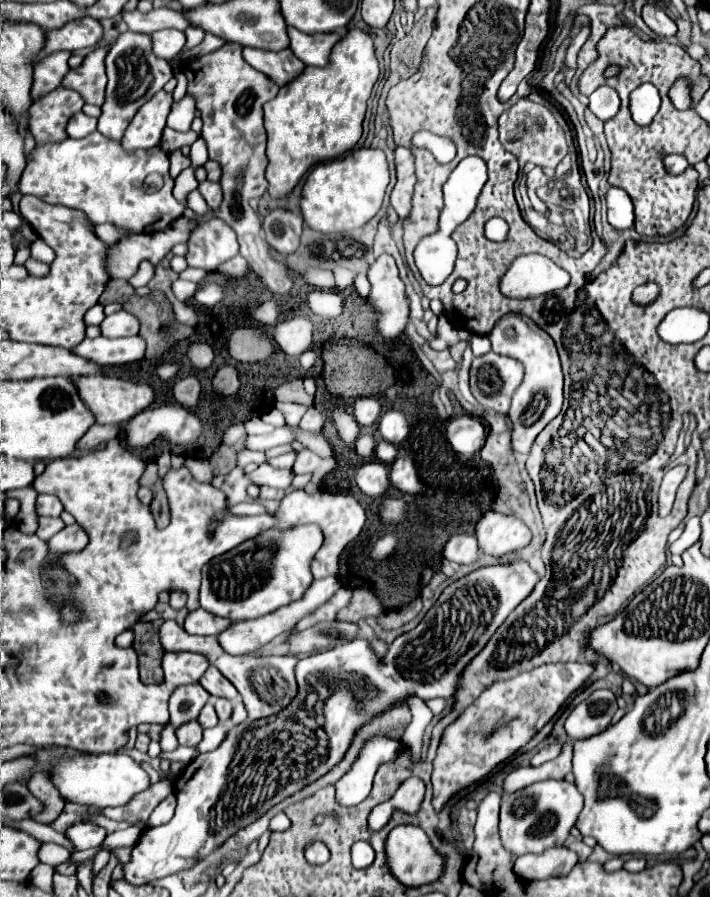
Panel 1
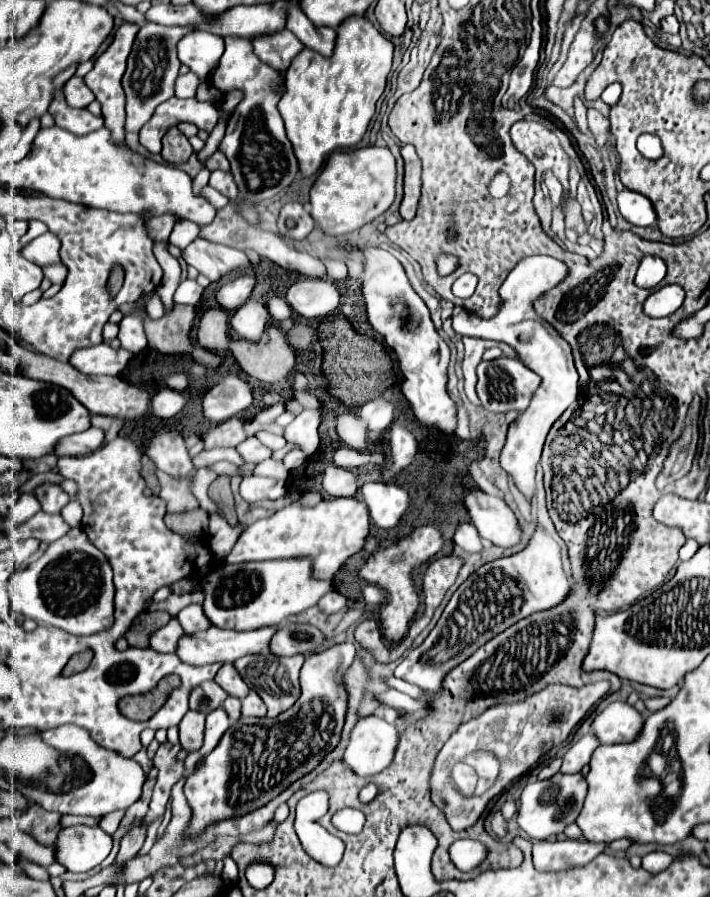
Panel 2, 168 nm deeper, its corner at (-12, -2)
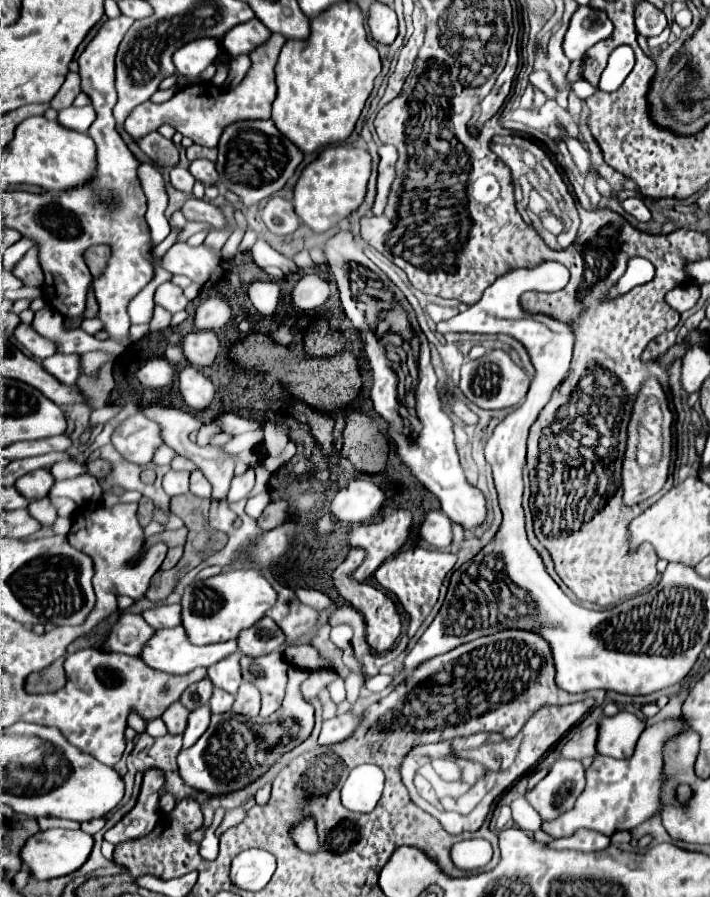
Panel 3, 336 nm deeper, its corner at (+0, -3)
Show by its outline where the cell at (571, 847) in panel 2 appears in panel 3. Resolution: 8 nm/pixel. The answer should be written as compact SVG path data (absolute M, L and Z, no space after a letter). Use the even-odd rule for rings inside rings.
M579 829L569 837L561 837L561 839L553 839L549 843L553 849L577 849L577 851L601 851L609 845L609 837L599 833L599 831L591 831L591 829Z

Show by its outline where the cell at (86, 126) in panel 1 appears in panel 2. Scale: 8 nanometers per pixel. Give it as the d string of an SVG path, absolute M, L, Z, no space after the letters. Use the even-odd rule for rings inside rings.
M57 90L57 94L53 92L53 100L49 104L49 114L53 116L53 120L59 128L63 128L75 136L87 136L89 132L95 132L104 126L104 118L91 114L87 108L69 108L65 104L63 90Z

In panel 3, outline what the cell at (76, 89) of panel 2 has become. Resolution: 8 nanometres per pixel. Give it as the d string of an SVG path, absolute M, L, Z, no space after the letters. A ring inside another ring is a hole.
M67 73L65 83L57 91L57 95L51 99L51 107L57 109L57 111L61 111L61 109L73 105L73 99L77 97L79 91L81 91L79 89L79 73Z

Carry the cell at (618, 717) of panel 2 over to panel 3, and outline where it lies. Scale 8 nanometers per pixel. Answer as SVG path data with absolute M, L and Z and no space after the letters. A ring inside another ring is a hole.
M627 711L613 717L603 717L599 723L597 753L615 759L631 757L643 729L645 723Z

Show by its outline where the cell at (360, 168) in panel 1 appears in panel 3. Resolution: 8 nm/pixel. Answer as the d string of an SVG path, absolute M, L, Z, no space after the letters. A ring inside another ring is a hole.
M331 145L319 153L299 175L293 191L293 205L299 219L313 231L327 231L349 217L361 203L371 175L371 155L351 145Z

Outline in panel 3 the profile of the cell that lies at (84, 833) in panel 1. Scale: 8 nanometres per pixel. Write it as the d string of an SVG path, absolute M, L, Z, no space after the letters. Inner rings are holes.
M49 829L49 831L39 831L37 835L29 837L25 845L19 851L21 861L29 867L31 877L37 881L47 881L55 879L61 875L69 875L77 871L89 857L93 847L93 837L83 833L81 829L77 831L67 831L67 829Z

